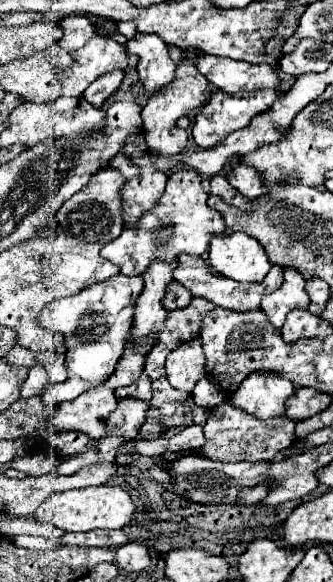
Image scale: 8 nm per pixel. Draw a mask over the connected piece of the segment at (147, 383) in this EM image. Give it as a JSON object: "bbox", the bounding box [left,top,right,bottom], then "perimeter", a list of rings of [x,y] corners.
{"bbox":[115,372,151,400],"perimeter":[[[143,372],[141,378],[137,378],[137,382],[133,382],[131,386],[125,386],[125,388],[117,390],[115,396],[117,396],[119,400],[123,400],[123,398],[151,400],[151,380],[149,380],[149,376]]]}

